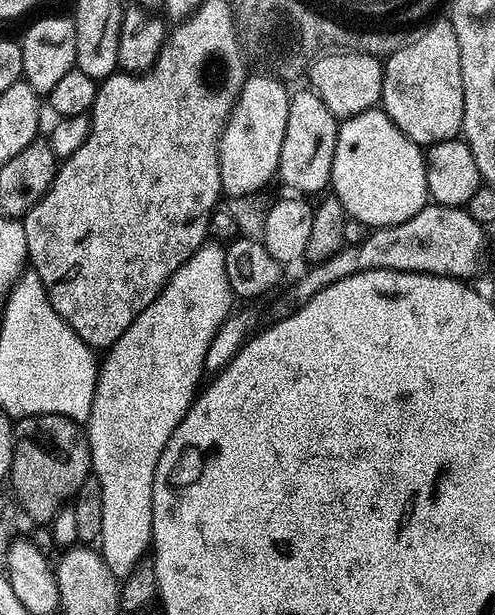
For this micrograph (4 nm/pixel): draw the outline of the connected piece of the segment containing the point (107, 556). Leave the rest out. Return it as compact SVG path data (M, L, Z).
M204 242L188 260L184 260L183 265L172 274L167 284L159 291L157 298L149 306L145 306L145 310L141 314L137 314L137 318L129 326L129 330L125 330L125 334L121 334L121 338L117 338L117 342L106 349L104 356L107 357L102 357L99 366L99 377L97 378L97 386L93 394L93 410L89 412L85 431L87 433L87 441L89 442L89 450L91 451L91 471L101 486L101 534L97 544L102 551L103 560L109 566L109 570L113 570L113 574L120 582L133 574L138 564L144 563L146 556L143 555L146 552L148 555L151 548L151 535L153 534L153 484L157 474L157 462L161 458L161 454L165 450L173 430L177 430L177 426L185 418L185 414L191 409L191 404L196 400L197 393L201 388L199 379L205 376L205 356L209 351L210 343L213 342L218 328L226 322L227 317L233 312L233 306L231 306L233 293L229 286L229 274L225 274L225 248L222 243L220 245L211 243Z

